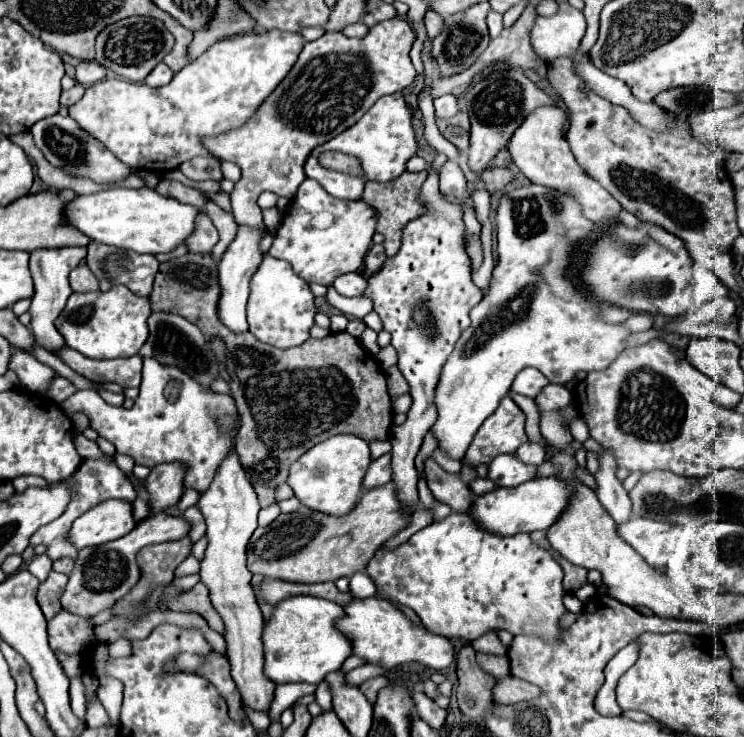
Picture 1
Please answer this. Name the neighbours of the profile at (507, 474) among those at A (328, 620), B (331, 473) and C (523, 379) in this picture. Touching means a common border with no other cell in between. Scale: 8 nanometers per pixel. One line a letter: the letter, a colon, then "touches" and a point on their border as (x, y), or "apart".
A: apart
B: apart
C: apart

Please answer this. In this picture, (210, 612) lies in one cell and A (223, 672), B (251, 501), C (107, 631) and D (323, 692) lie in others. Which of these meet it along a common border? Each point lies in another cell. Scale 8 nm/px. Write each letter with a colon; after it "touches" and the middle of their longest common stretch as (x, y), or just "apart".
A: apart
B: touches (213, 605)
C: touches (197, 613)
D: apart

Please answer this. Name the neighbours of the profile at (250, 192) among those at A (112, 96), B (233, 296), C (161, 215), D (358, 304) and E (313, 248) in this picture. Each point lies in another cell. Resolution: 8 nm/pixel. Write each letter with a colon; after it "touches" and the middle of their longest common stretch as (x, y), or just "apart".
A: touches (255, 112)
B: touches (250, 226)
C: apart
D: apart
E: touches (298, 187)

